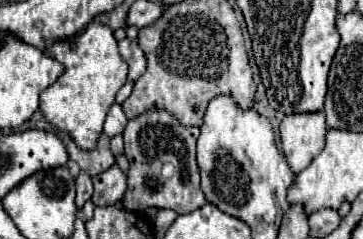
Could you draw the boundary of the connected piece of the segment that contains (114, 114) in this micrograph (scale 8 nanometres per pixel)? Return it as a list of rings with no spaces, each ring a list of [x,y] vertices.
[[[114,103],[114,105],[110,107],[110,111],[108,111],[108,115],[106,115],[106,123],[104,123],[104,133],[106,133],[108,137],[120,135],[120,133],[124,131],[126,123],[128,123],[128,119],[126,119],[126,115],[124,115],[122,107],[120,107],[118,103]]]

